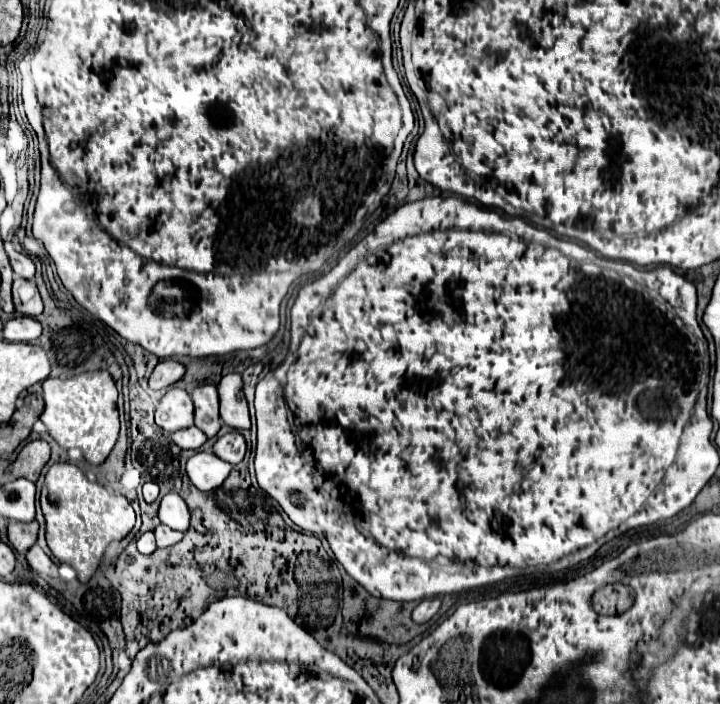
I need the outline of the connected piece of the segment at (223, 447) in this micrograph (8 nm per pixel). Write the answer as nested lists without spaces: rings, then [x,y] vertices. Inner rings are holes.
[[[231,431],[231,433],[223,435],[213,445],[213,453],[219,459],[231,463],[231,465],[241,463],[243,457],[245,457],[245,451],[247,451],[247,445],[245,445],[245,439],[243,439],[243,435],[239,431]]]

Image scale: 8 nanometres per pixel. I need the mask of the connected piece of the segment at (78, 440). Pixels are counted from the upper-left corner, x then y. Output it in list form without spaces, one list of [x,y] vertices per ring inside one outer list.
[[[93,371],[93,373],[83,373],[77,377],[71,377],[67,381],[61,379],[45,379],[43,381],[43,399],[45,399],[45,411],[41,415],[41,421],[47,425],[49,435],[59,443],[63,449],[77,447],[83,451],[83,457],[91,465],[101,465],[107,455],[111,453],[117,435],[119,435],[119,411],[117,411],[117,387],[107,371]]]

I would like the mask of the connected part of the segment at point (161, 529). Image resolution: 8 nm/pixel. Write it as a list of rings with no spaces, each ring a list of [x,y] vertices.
[[[157,525],[153,533],[157,537],[157,547],[169,547],[169,545],[175,545],[183,539],[183,533],[179,533],[167,525]]]

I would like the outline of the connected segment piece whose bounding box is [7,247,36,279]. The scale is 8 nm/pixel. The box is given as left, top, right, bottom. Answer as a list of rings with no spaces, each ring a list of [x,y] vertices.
[[[13,247],[7,251],[7,255],[9,255],[9,259],[11,259],[13,271],[15,271],[19,277],[25,277],[25,279],[34,278],[36,269],[33,261],[29,259],[29,255],[19,253],[19,251],[15,251]]]

